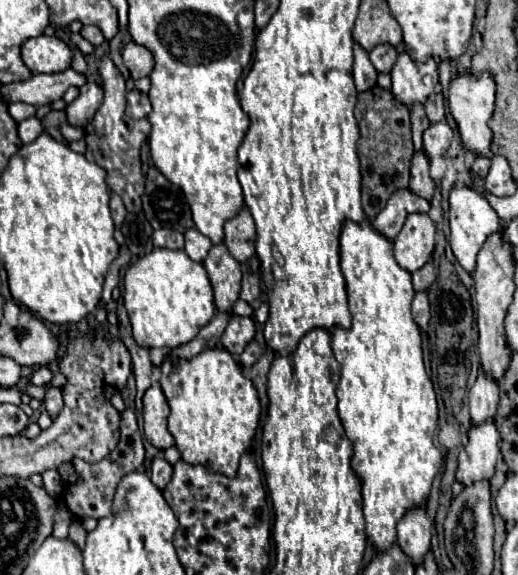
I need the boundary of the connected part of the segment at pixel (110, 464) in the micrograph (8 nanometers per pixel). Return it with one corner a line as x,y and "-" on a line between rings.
125,410
121,414
121,424
119,424
119,432
121,432
121,438
119,438
119,444
115,446
115,450
105,456
103,460
99,460
97,464
89,464
85,460
79,460
75,458
73,460
73,466
77,470
77,474
81,476
81,482
79,484
67,484
63,494
61,494
61,500
67,504
67,508
71,510
73,516
77,518
103,518
103,516
109,516
111,514
111,504
113,504
113,494
115,494
115,486
117,482
133,472
133,470
141,470
143,468
143,458
145,458
145,448
143,448
143,440
141,440
141,434
139,434
139,428
137,428
137,416
133,410

